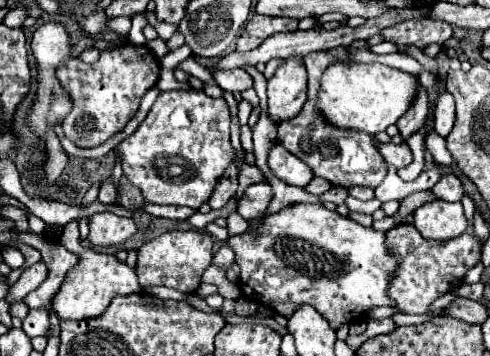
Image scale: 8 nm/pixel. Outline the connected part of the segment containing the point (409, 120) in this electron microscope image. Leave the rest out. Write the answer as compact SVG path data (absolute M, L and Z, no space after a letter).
M421 88L421 98L417 100L417 106L411 106L409 112L403 114L395 124L399 128L401 138L407 140L409 136L413 136L425 124L425 118L427 118L427 92L425 88Z

